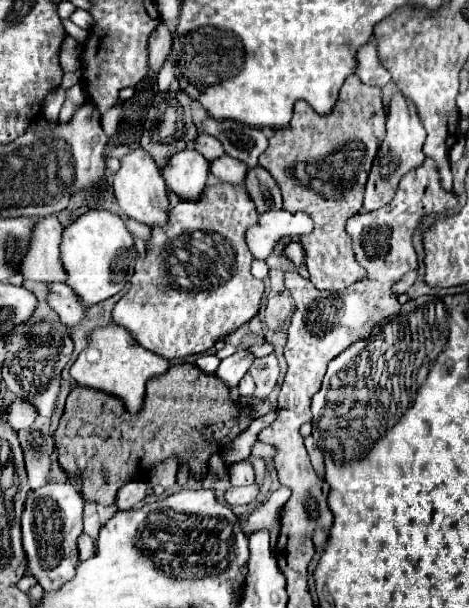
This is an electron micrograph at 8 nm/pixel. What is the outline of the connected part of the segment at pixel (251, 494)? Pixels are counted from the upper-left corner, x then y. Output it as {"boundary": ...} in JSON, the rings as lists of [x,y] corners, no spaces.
{"boundary":[[[251,484],[251,486],[239,486],[239,488],[229,488],[225,492],[225,500],[233,506],[233,504],[251,504],[255,502],[259,496],[259,486]]]}

